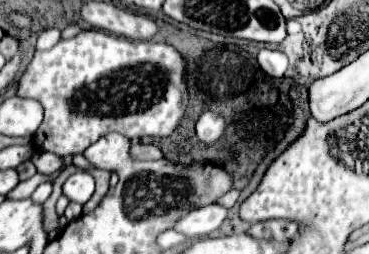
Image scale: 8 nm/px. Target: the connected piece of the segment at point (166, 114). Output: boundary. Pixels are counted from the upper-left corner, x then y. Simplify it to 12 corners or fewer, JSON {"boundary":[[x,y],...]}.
{"boundary":[[81,31],[35,51],[17,95],[59,157],[113,131],[167,137],[189,103],[161,41]]}

